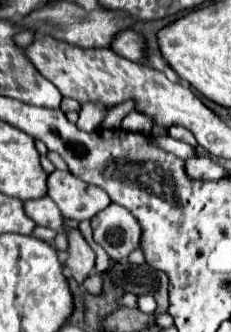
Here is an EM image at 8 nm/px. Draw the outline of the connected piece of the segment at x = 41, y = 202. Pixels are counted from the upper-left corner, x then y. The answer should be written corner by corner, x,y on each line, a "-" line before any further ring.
50,197
26,201
26,213
28,213
28,217
32,217
34,223
40,225
40,227
50,227
50,229
54,229
54,231
60,231
62,225
64,225
64,217
62,217
58,205
52,203

